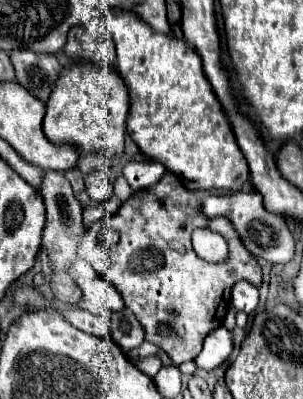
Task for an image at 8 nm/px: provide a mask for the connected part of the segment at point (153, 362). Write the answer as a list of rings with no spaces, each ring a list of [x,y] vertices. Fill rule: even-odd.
[[[156,354],[156,356],[150,356],[150,358],[140,358],[140,356],[138,356],[136,366],[138,366],[138,370],[142,370],[142,372],[146,372],[150,378],[154,378],[154,376],[158,374],[158,370],[162,368],[162,362],[160,362],[158,354]]]

